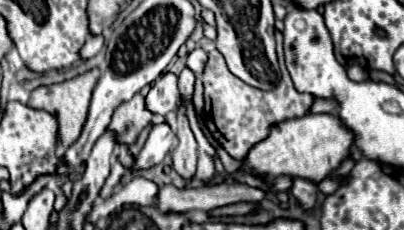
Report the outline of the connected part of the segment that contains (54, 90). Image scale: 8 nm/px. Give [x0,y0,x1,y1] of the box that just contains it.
[28,68,100,148]

